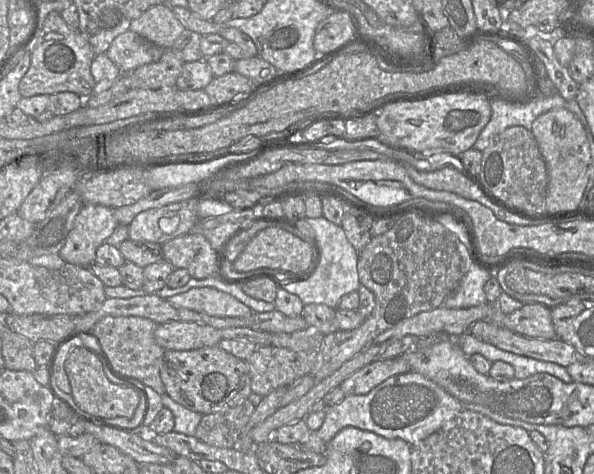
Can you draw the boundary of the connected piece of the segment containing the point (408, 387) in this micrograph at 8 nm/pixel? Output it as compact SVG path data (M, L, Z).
M409 371L389 377L367 394L346 395L341 403L332 407L326 407L325 419L322 426L315 431L311 431L308 438L299 445L306 450L325 454L330 441L342 429L346 427L356 427L361 430L373 432L386 439L402 439L410 446L416 446L440 430L442 426L453 420L463 410L464 404L435 382L420 373Z

